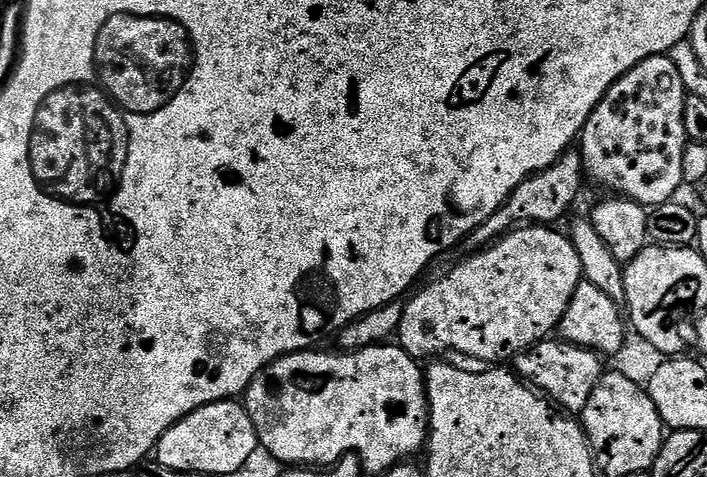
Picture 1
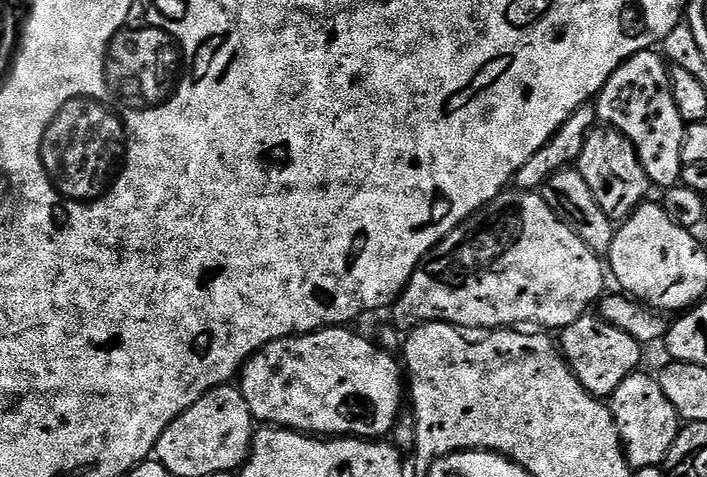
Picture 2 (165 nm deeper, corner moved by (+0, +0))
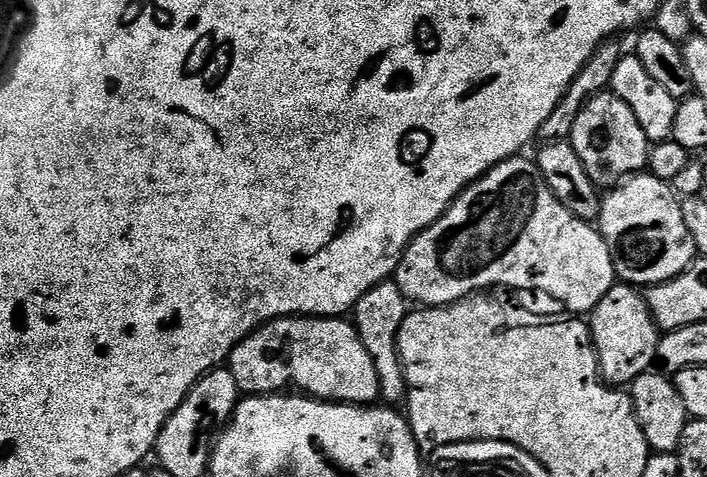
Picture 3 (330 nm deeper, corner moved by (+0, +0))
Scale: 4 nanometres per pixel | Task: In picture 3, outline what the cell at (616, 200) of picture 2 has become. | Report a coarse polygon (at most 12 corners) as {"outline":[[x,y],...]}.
{"outline":[[599,92],[570,142],[601,190],[643,173],[650,142],[634,110]]}

